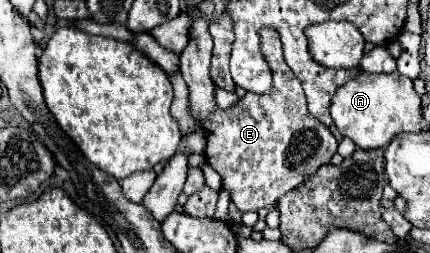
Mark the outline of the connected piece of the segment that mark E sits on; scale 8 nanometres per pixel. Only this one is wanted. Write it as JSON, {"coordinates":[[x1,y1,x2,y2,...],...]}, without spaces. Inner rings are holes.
{"coordinates":[[264,29,260,35,264,57,272,63,274,71,272,91,264,95,246,93,234,107,218,109,216,115,212,115,214,119,208,119,204,125,208,137,206,161,218,171,224,189,240,211,272,207,284,193,314,175,320,165,330,163,338,149,332,131,310,115,302,85,280,55,280,39,276,39,276,33]]}

